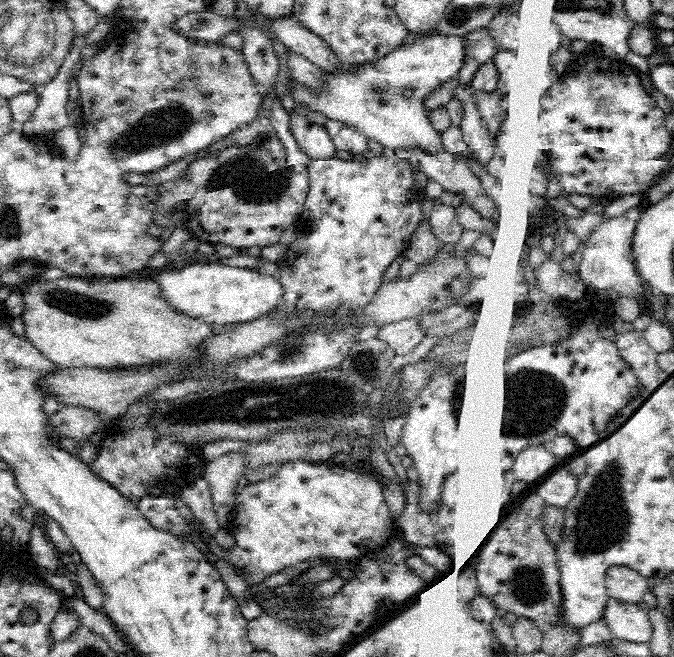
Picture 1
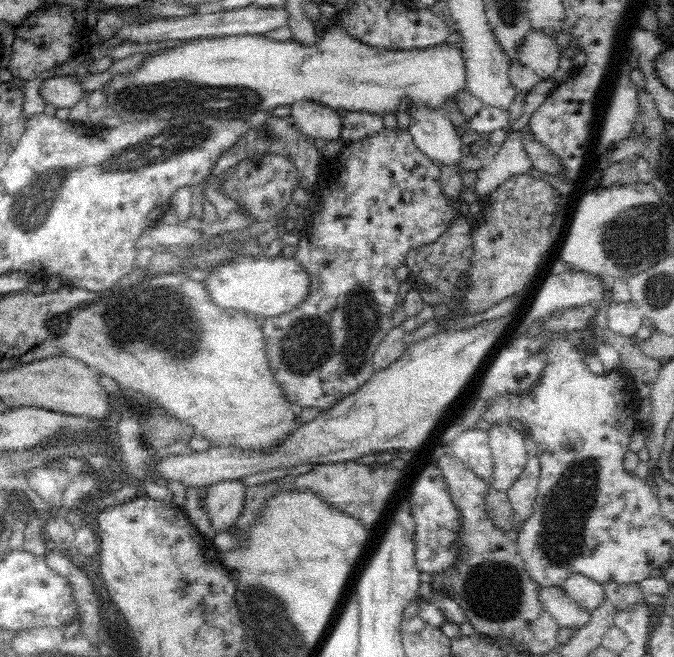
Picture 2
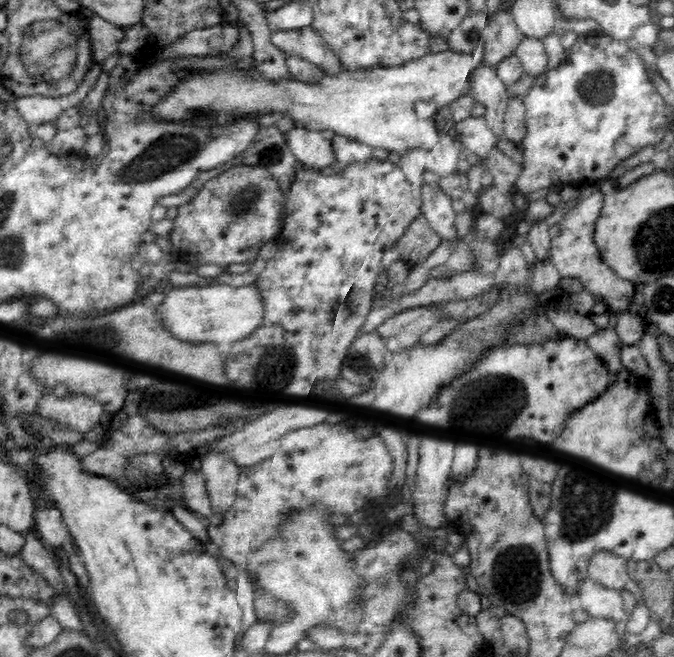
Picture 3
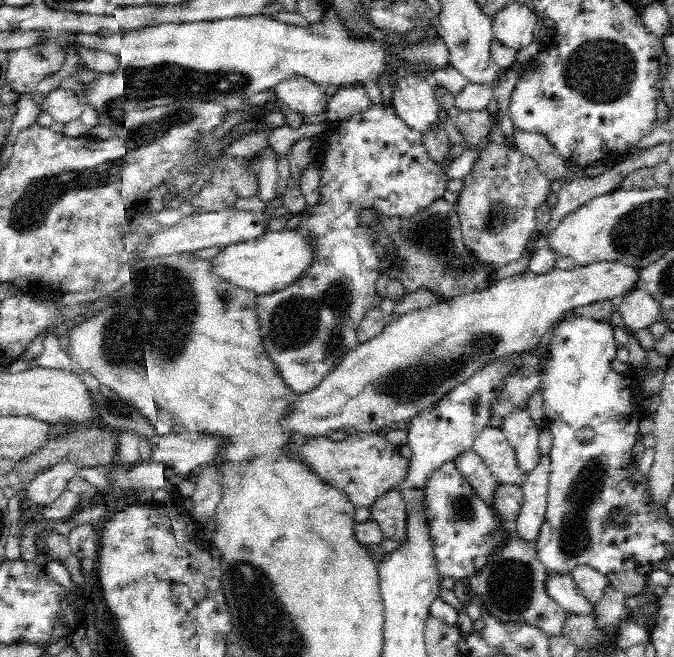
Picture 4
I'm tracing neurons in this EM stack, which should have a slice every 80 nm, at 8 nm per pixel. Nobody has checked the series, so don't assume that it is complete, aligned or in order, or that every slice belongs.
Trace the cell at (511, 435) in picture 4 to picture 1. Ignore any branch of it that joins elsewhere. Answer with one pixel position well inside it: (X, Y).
(556, 485)

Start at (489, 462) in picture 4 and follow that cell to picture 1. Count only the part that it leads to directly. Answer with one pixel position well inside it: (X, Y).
(533, 464)

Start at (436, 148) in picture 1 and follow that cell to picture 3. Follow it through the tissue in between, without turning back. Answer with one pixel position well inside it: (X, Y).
(378, 107)

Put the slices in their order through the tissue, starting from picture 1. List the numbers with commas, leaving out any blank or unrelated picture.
1, 3, 2, 4

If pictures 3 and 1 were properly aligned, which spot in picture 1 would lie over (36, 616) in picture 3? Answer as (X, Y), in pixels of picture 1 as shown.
(46, 615)

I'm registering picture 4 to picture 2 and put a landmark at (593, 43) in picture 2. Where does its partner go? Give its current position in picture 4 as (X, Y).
(565, 17)

